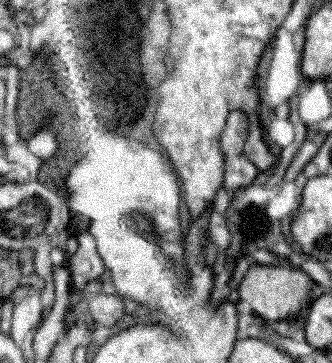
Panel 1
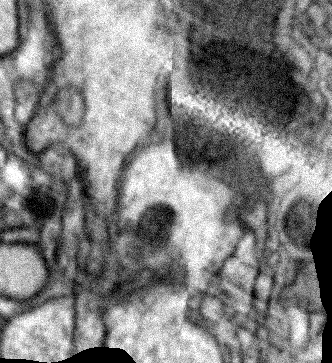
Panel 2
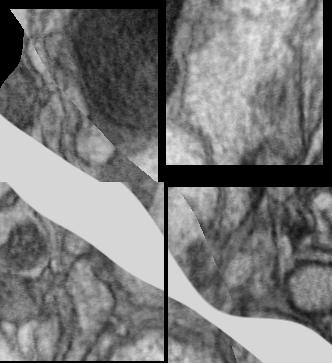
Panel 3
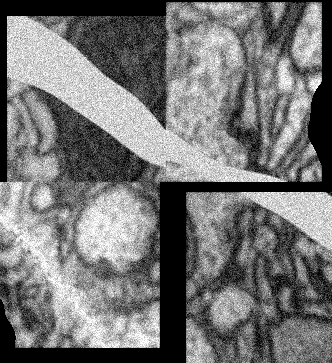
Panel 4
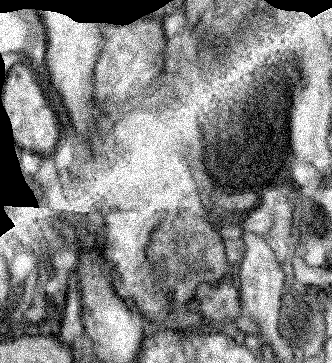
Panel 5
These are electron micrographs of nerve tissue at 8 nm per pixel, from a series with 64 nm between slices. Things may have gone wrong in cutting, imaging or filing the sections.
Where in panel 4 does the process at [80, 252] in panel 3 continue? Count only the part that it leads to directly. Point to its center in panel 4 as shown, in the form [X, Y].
[43, 198]

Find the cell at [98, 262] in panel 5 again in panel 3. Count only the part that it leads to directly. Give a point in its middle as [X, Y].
[239, 269]

